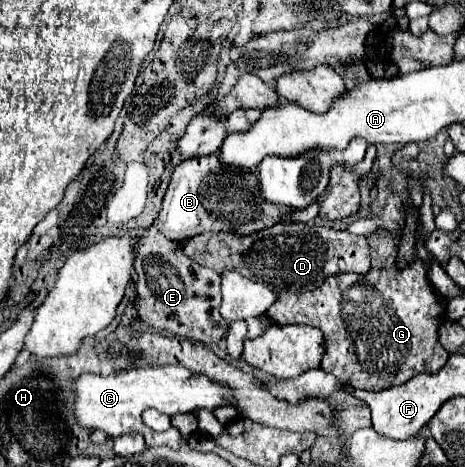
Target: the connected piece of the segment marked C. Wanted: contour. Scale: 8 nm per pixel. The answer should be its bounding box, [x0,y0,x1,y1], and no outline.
[73,365,229,437]

